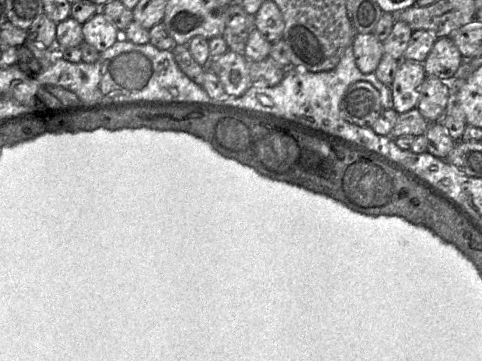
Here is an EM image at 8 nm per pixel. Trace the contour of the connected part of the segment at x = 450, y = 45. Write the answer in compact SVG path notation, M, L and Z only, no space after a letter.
M450 37L437 38L423 63L427 76L450 82L465 59Z

